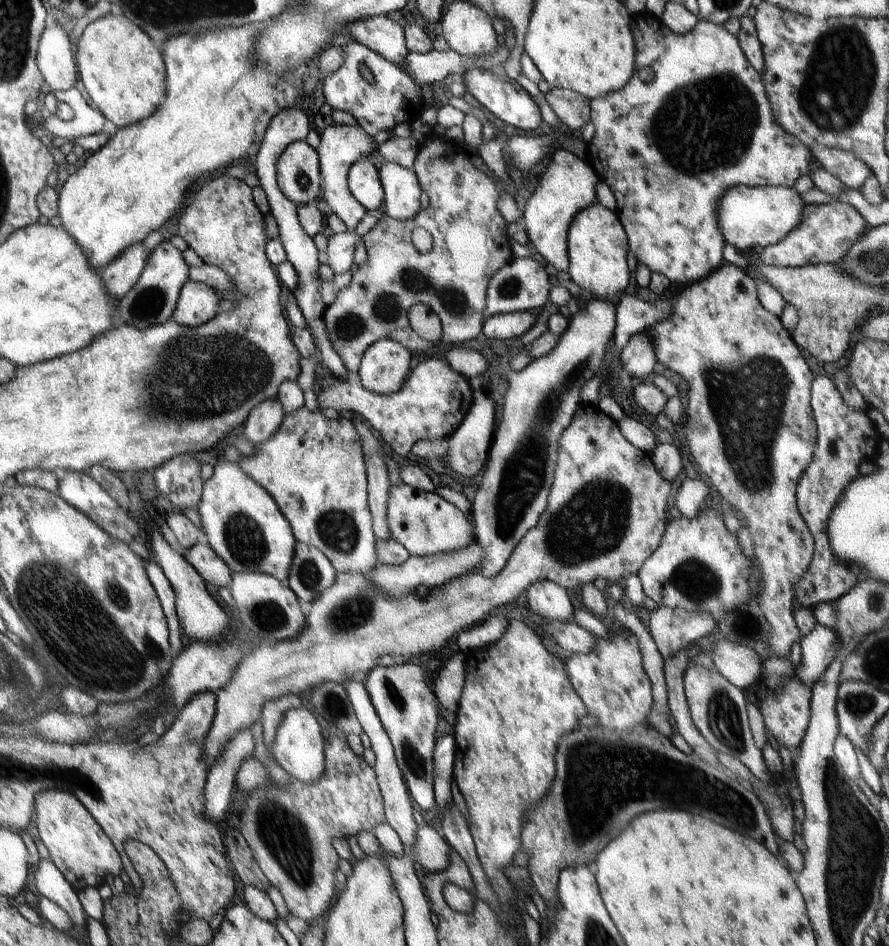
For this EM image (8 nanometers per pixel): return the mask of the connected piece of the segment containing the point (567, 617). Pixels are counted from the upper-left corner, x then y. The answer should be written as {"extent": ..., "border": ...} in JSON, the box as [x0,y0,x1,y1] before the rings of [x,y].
{"extent":[526,580,574,622],"border":[[[548,580],[537,581],[526,590],[528,609],[542,619],[556,622],[571,622],[574,617],[574,606],[567,591]]]}

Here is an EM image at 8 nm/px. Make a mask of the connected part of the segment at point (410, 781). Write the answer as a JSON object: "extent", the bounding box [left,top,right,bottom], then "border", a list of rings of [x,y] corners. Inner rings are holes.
{"extent":[364,661,448,811],"border":[[[412,661],[409,664],[400,662],[398,665],[389,668],[375,667],[370,673],[364,676],[364,687],[370,696],[370,701],[378,714],[380,723],[386,730],[390,738],[398,767],[404,778],[410,796],[421,811],[430,811],[434,806],[440,806],[440,799],[435,794],[434,789],[434,760],[433,753],[439,734],[438,716],[440,713],[447,716],[448,713],[438,703],[432,688],[428,686],[428,673]]]}

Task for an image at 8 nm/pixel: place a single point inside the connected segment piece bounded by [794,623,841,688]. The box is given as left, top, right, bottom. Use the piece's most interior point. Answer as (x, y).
(820, 647)

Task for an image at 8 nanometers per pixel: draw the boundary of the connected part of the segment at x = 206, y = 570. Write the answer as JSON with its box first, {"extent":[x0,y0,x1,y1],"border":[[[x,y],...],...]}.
{"extent":[183,543,233,588],"border":[[[197,543],[193,548],[186,549],[183,555],[206,583],[229,588],[233,573],[209,544]]]}

